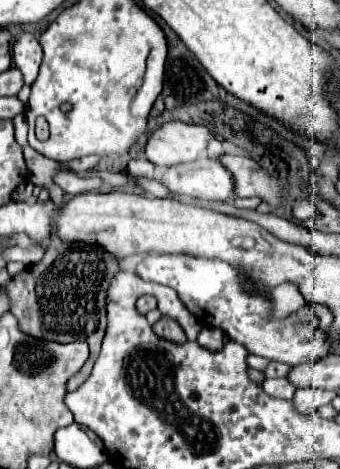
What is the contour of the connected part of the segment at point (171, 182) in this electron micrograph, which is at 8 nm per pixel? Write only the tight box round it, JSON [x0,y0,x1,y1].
[159,158,233,200]

